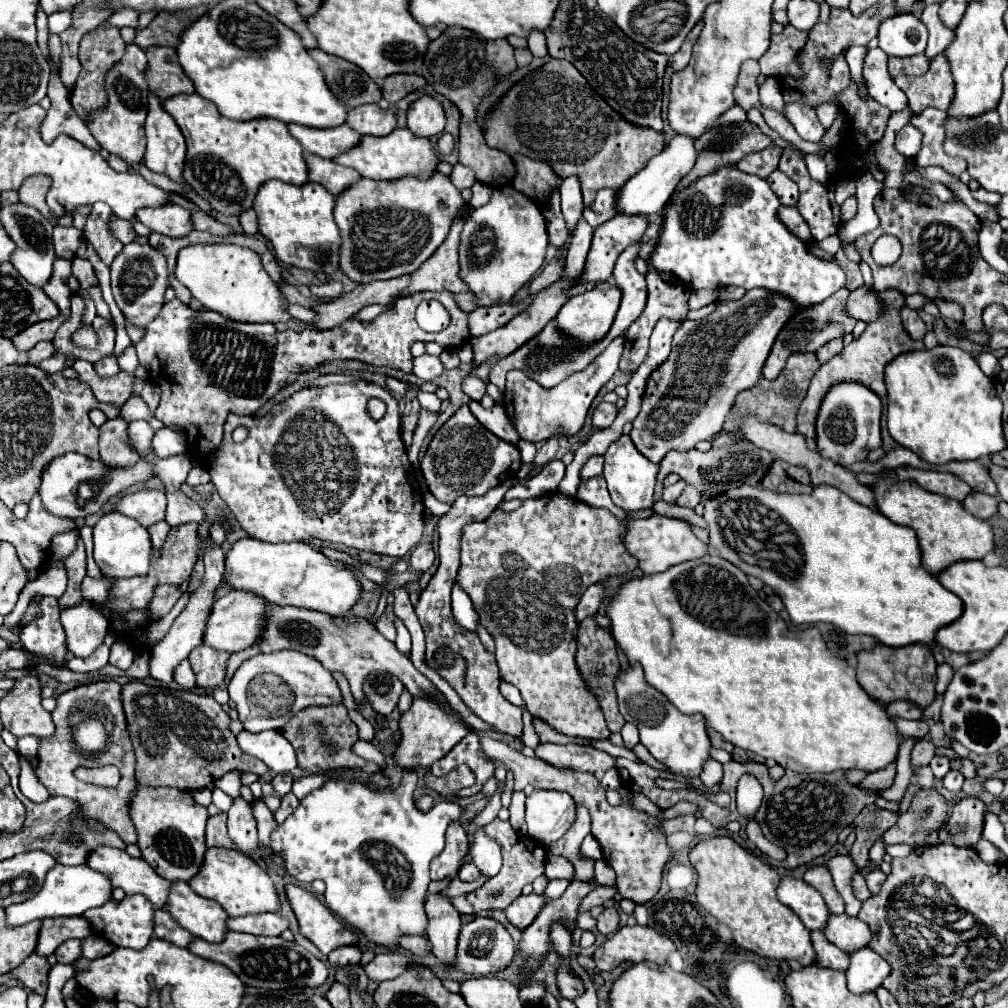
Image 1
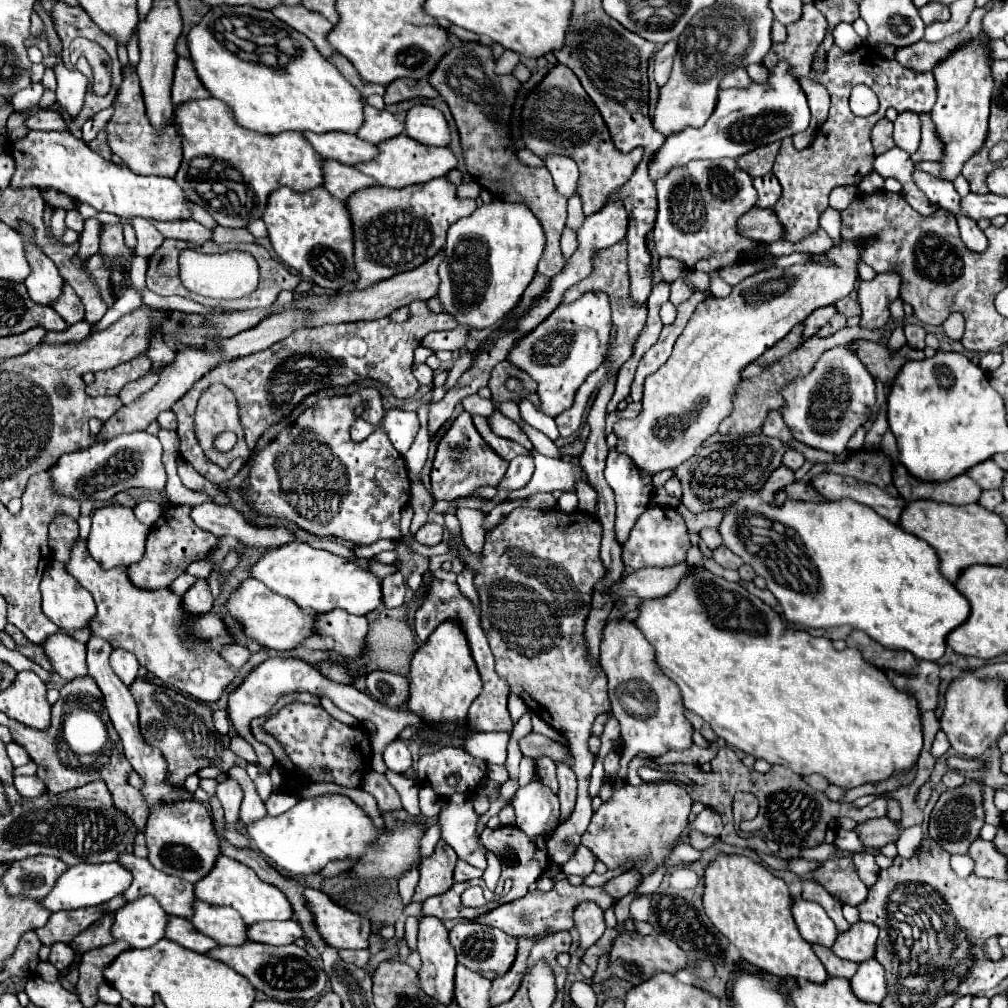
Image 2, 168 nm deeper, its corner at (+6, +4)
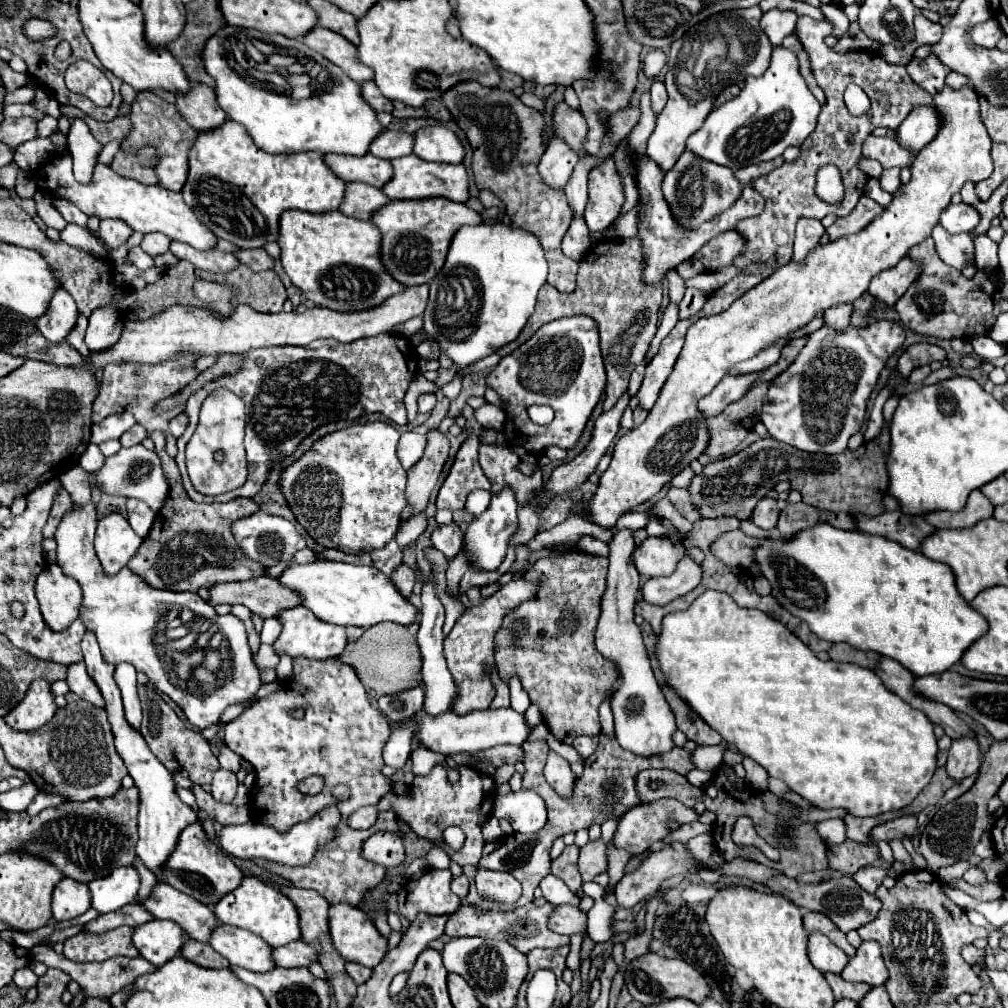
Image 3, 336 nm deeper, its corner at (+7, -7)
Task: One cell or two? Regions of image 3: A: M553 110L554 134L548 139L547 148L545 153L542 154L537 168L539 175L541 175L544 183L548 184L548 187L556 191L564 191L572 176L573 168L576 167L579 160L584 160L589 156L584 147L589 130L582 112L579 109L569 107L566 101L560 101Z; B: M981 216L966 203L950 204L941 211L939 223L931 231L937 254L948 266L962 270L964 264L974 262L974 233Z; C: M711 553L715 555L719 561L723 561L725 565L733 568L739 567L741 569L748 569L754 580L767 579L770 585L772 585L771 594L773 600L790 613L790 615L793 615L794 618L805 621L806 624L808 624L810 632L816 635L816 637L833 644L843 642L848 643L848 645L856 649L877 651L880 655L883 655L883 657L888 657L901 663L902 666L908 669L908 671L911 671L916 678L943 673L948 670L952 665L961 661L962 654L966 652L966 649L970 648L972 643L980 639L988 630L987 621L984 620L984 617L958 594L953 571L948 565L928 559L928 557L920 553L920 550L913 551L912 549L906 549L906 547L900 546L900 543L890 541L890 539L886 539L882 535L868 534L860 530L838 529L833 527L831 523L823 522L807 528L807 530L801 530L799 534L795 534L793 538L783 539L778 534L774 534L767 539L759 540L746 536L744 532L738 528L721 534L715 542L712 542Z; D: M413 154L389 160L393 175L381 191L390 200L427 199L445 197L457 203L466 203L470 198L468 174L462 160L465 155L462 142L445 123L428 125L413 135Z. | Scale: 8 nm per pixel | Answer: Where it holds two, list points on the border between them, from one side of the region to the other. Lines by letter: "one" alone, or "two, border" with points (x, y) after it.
A: two, border (551, 137), (561, 138), (579, 159)
B: two, border (939, 222), (949, 232), (967, 232), (973, 235)
C: two, border (760, 540), (752, 550), (752, 564), (748, 569)
D: two, border (412, 154), (425, 160), (460, 164)

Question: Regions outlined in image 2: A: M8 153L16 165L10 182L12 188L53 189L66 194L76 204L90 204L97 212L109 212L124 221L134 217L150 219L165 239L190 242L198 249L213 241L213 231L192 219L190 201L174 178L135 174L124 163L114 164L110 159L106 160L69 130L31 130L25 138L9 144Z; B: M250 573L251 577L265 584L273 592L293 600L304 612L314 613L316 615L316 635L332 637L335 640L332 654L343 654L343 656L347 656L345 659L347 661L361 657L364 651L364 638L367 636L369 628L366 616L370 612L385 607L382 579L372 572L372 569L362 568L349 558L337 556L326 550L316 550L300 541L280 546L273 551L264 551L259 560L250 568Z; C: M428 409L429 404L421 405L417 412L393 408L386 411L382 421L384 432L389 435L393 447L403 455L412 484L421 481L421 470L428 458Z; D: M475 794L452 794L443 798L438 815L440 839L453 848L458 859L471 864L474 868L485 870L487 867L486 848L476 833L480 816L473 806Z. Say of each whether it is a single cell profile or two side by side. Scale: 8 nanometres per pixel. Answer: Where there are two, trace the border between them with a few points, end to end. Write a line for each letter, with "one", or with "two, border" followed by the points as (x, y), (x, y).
A: two, border (191, 219), (172, 220), (154, 221)
B: two, border (315, 614), (339, 608), (355, 615), (365, 616)
C: two, border (416, 412), (419, 419), (419, 428), (404, 455)
D: one

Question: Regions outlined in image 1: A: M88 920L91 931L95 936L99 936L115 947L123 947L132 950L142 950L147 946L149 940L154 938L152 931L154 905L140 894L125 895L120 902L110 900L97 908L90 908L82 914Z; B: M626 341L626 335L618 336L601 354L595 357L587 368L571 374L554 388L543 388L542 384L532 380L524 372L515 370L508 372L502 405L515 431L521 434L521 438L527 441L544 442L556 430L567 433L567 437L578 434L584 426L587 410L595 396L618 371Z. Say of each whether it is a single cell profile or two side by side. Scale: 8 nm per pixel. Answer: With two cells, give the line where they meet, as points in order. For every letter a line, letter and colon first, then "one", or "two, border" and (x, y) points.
A: one
B: one

